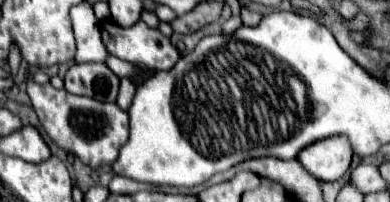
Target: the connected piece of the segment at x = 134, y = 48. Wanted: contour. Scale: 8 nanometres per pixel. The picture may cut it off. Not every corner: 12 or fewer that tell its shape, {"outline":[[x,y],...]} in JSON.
{"outline":[[99,22],[109,54],[169,70],[179,52],[167,36],[135,22]]}

